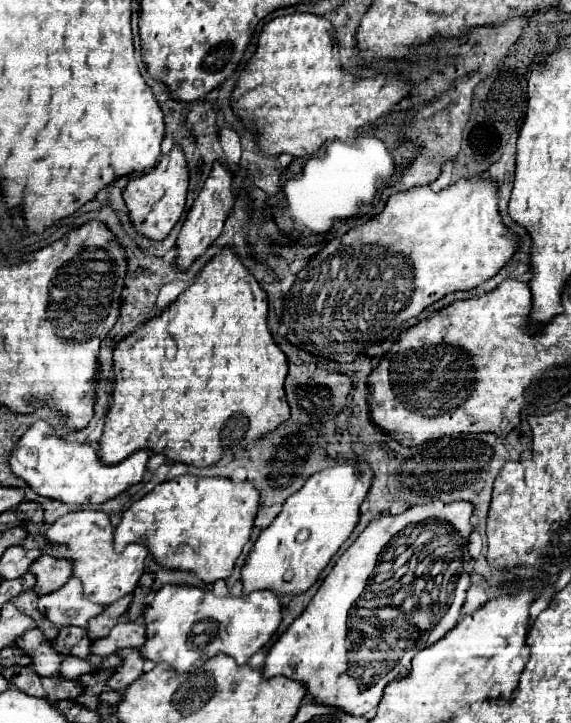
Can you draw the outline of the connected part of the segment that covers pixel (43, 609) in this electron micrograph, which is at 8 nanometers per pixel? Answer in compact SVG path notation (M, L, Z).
M71 577L59 591L39 597L37 609L57 627L85 627L89 619L97 617L103 611L101 605L85 601L81 595L81 581L77 581L77 577Z

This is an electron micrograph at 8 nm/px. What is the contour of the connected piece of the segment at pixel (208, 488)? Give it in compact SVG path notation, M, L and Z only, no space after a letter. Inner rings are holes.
M193 475L175 477L173 481L157 485L149 495L135 501L121 517L115 529L113 547L121 553L131 543L147 545L153 559L165 569L179 569L195 573L203 583L215 583L217 579L227 579L233 571L243 545L251 537L253 521L259 511L259 493L249 485L249 481L233 483L231 479L197 479Z

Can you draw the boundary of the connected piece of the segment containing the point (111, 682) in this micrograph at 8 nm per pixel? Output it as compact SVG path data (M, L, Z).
M121 649L117 651L117 655L123 659L123 663L107 679L107 687L113 691L125 691L137 677L143 675L145 659L137 649Z

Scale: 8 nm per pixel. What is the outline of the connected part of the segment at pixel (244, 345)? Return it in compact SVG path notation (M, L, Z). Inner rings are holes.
M225 249L223 253L213 257L203 267L203 271L197 275L193 285L187 287L169 309L165 309L159 317L141 323L133 335L125 337L117 345L113 353L113 391L111 391L113 403L109 405L105 425L103 425L103 435L99 441L99 459L105 461L105 465L117 465L129 455L133 455L135 451L149 449L153 453L165 455L167 461L171 463L185 463L185 465L195 465L195 467L215 465L225 455L229 455L229 451L241 451L253 445L255 441L259 441L261 437L265 437L267 433L271 433L273 429L277 429L281 423L289 419L289 405L287 405L285 391L283 391L285 377L287 377L287 357L273 343L271 333L267 329L267 295L263 293L259 283L251 277L251 273L243 267L239 257L233 251Z

